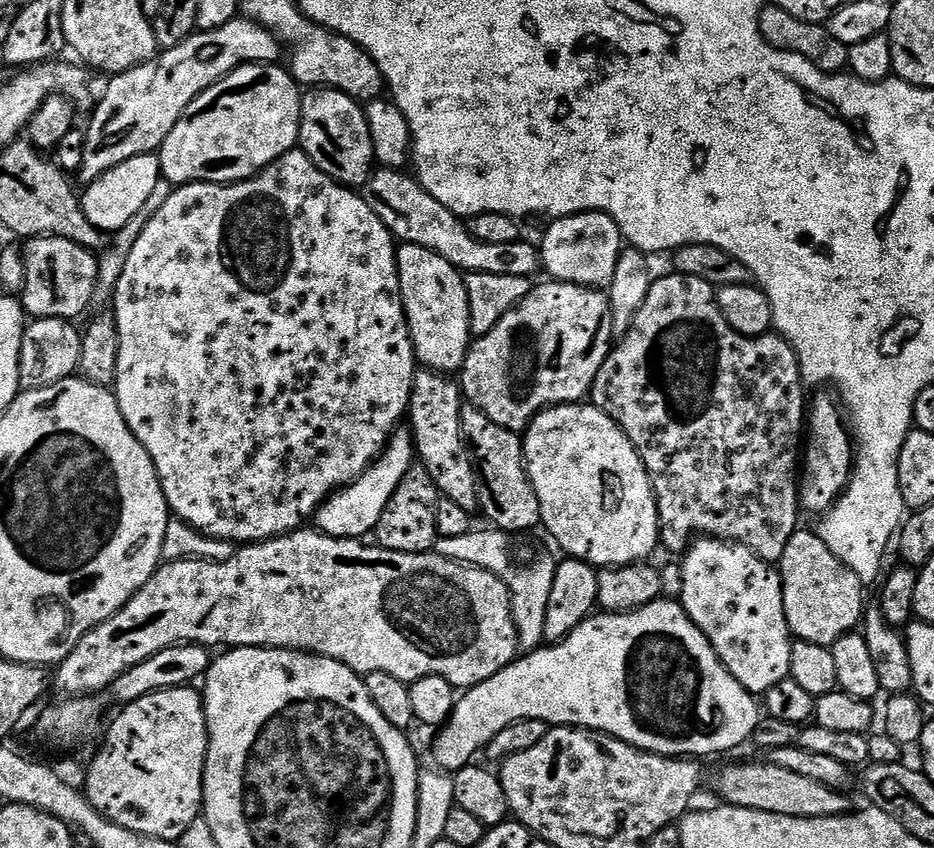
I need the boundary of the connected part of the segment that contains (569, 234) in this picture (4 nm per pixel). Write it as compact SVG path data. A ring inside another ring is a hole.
M579 212L573 216L562 216L551 221L544 241L539 241L538 251L543 271L549 272L552 280L561 280L564 284L577 284L583 288L607 289L614 278L614 266L618 266L618 258L622 251L620 228L605 212Z

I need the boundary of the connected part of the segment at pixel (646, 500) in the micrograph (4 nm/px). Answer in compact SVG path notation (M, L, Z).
M591 402L556 404L553 408L544 409L543 412L533 418L523 433L522 439L524 442L524 462L528 466L528 477L534 486L534 494L538 494L543 531L548 531L556 539L556 544L564 551L565 557L573 560L585 560L587 564L591 564L600 570L621 568L623 564L638 564L649 559L648 555L660 544L660 519L656 509L656 496L652 492L652 483L647 470L644 468L642 458L636 447L630 442L630 438L626 438L623 430L601 408L597 408Z

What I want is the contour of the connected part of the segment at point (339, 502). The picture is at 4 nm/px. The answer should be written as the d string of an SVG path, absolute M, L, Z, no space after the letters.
M397 430L392 433L381 456L364 471L364 473L346 487L332 493L316 512L314 524L323 535L334 536L337 540L354 540L375 533L378 522L382 518L382 510L386 510L386 502L394 498L394 490L398 490L398 482L406 478L406 470L414 462L414 445L411 431Z

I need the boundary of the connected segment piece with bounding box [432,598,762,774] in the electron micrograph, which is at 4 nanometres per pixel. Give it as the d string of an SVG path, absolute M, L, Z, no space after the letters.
M661 598L650 602L641 608L635 608L633 612L604 612L603 614L593 614L588 619L582 621L575 630L572 631L565 640L559 640L557 644L541 646L534 652L521 655L512 661L494 678L486 678L486 682L475 684L474 687L467 689L457 699L456 709L452 712L452 717L435 733L436 745L432 748L432 756L435 767L448 774L455 774L461 768L467 768L473 763L472 755L475 752L483 753L495 736L502 734L506 726L510 726L519 720L541 720L549 726L567 726L569 728L589 728L592 732L605 732L607 736L614 737L631 746L638 748L641 752L653 752L655 756L670 756L673 758L701 758L700 756L716 756L719 752L732 752L735 748L740 748L745 743L751 741L756 723L762 718L762 708L758 703L757 697L753 693L745 690L742 685L733 678L726 670L726 666L718 658L718 654L710 646L706 634L694 626L694 622L686 614L686 610L675 600Z

